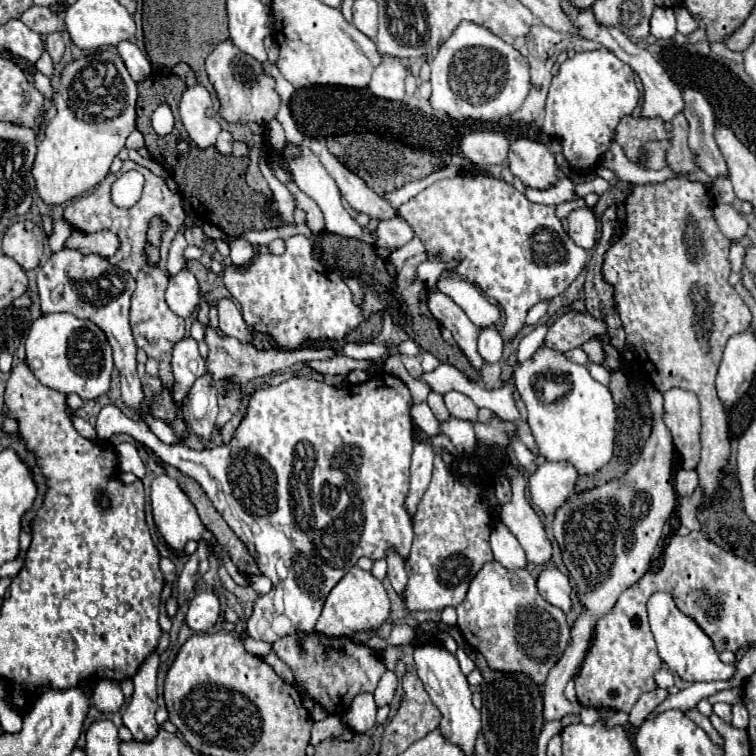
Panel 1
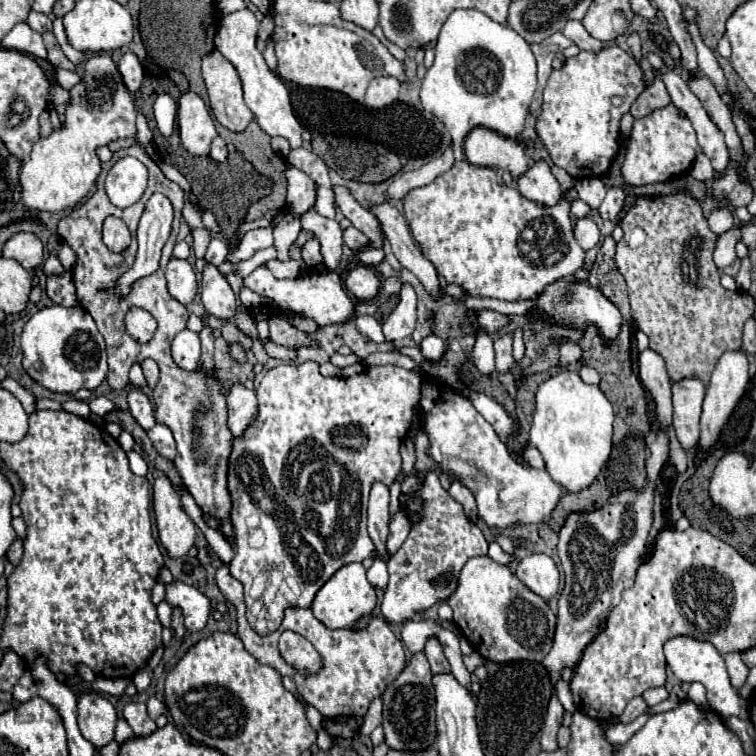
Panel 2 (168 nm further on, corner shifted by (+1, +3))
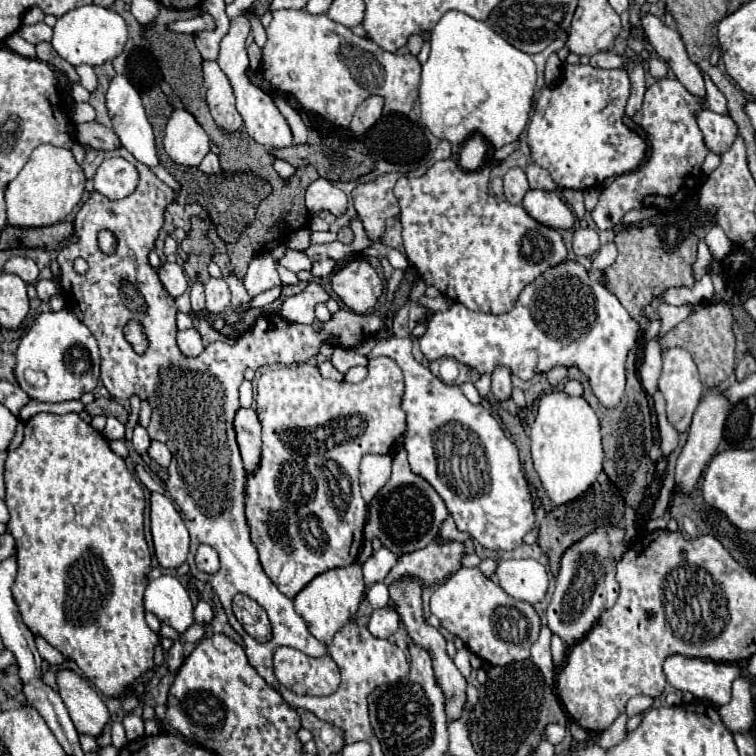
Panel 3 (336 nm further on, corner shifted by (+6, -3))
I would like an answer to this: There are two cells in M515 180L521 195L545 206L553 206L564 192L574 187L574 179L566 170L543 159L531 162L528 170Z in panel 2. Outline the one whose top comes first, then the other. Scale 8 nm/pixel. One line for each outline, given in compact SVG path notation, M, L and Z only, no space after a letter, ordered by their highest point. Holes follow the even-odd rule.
M543 159L531 162L528 170L515 179L515 186L518 187L519 193L528 200L545 206L556 204L563 195L563 191L551 173L550 165Z
M551 164L550 168L551 173L559 182L561 191L563 191L563 193L569 190L569 188L574 187L574 179L566 170L563 170L563 168L560 168L560 166L557 166L556 164Z

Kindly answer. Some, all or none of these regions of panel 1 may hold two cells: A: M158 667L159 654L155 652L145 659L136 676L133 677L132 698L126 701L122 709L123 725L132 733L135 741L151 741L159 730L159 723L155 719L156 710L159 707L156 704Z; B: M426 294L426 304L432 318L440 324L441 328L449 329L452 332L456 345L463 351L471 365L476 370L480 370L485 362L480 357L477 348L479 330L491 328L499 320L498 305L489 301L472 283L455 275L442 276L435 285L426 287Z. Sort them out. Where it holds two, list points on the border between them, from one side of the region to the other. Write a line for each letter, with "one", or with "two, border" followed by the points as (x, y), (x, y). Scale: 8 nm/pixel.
A: one
B: two, border (433, 285), (441, 292), (447, 294), (479, 329)

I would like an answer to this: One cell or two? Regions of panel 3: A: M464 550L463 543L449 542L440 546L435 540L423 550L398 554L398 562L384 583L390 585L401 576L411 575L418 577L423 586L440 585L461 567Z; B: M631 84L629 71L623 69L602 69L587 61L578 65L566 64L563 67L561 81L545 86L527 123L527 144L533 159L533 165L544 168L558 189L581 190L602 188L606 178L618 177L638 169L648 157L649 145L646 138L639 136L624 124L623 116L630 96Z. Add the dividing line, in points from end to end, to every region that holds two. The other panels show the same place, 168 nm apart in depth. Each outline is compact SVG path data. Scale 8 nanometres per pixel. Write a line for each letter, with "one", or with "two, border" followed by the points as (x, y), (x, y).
A: one
B: one

